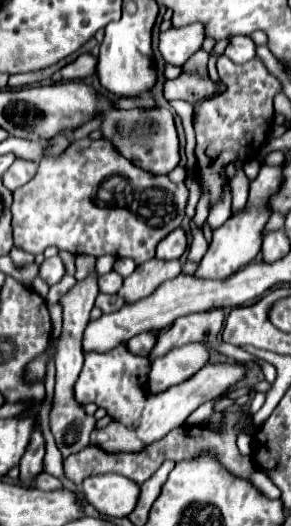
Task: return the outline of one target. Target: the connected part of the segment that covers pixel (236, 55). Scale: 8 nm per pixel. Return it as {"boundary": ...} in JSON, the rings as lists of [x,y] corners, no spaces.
{"boundary":[[[234,36],[224,52],[224,56],[228,56],[234,64],[244,64],[252,60],[254,54],[256,54],[256,44],[248,36]]]}

